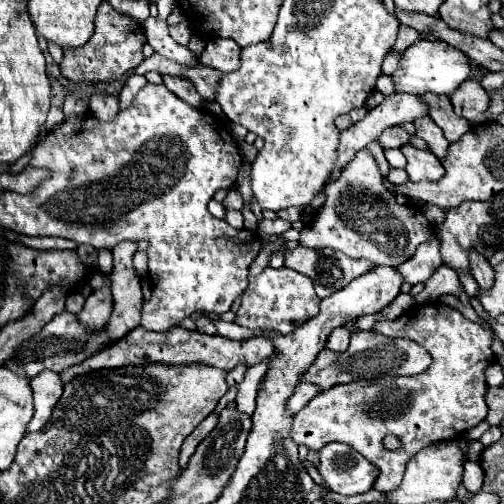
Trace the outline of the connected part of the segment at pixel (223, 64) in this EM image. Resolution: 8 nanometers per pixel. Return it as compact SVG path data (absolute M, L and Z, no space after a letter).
M213 38L207 42L207 48L201 54L201 64L217 68L221 72L233 72L239 68L241 46L229 38Z

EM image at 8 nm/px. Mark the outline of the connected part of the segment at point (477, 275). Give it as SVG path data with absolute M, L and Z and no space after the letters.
M471 252L471 276L477 280L481 290L493 288L493 284L495 284L495 270L477 252Z

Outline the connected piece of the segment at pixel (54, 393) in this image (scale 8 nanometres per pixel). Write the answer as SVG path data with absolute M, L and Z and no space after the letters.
M51 370L41 372L39 376L32 378L30 385L33 391L34 414L31 422L27 424L27 434L41 432L47 426L47 422L51 420L51 412L59 401L64 387L61 386L59 374Z

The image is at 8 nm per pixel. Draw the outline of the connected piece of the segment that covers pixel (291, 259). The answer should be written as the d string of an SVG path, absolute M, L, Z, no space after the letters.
M305 246L285 250L285 266L309 276L315 282L315 292L319 298L327 298L343 290L349 282L371 270L367 260L353 260L331 248L317 252Z

